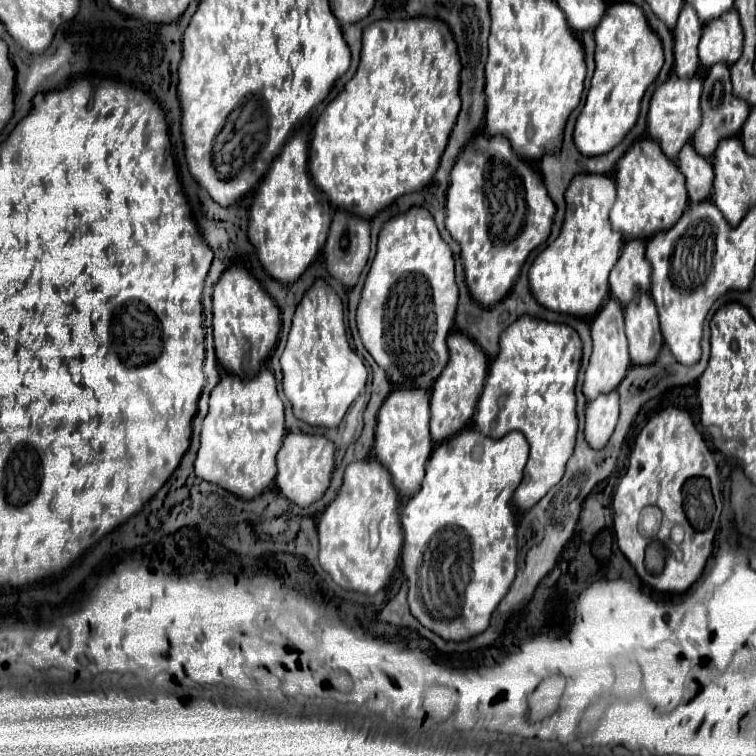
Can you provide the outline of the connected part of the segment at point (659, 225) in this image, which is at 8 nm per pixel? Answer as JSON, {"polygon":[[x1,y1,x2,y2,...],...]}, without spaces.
{"polygon":[[641,139,637,141,621,159,615,171,617,201,611,209,611,227,619,231,627,241,641,239,647,241,659,231,671,229,687,207,687,191,683,173,673,161,663,157,663,151,655,141]]}

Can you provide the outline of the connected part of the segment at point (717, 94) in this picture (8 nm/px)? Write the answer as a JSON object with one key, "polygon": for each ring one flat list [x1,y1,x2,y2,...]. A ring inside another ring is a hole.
{"polygon":[[715,65,709,69,709,75,703,83,701,111,703,111,703,121,701,121,701,127,697,129,695,137,693,137,693,147,701,157,711,159,723,137,735,137,741,133,743,123,747,121,749,111,751,111,751,107,745,101,741,101,739,97,735,97,731,93,731,81,729,81,729,67,727,65]]}

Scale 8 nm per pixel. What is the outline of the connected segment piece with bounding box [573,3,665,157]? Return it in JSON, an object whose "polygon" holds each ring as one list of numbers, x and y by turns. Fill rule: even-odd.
{"polygon":[[609,3,605,17,595,31,595,43,597,69,573,133,577,149,587,157,609,153,633,129,639,119,641,99,647,87,659,77,665,63,663,45,659,37,647,29,643,11,637,5]]}

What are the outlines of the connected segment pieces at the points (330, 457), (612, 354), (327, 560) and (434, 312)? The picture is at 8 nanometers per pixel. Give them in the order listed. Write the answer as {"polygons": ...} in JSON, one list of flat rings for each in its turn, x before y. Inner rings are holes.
{"polygons":[[[287,433,283,445,277,453,277,489,283,497,299,507,309,507,319,501,329,483,335,463,335,447,323,435,303,435,303,433]],[[609,299,603,309,595,315,591,323,591,339,593,339,593,351,589,359,589,367,583,381,583,393,587,401,593,401,601,393,611,393,617,389,617,385,627,375,627,337,625,337,625,323,623,323,623,309,615,299]],[[365,459,345,469,343,487,321,515,317,529,321,545,319,563,339,587,375,595,387,585,397,567,403,535,399,525,399,495,379,461]],[[411,209,387,221,379,233,377,255,371,263,357,309,357,327,365,349,387,373,389,381,407,389,429,389,447,363,445,339,453,329,457,307,455,261,449,245,441,239,435,221,425,209]]]}

